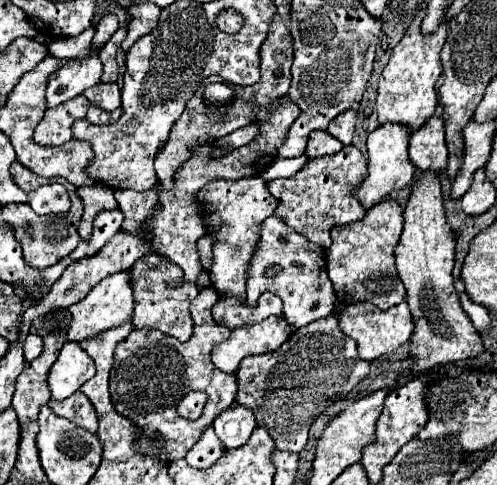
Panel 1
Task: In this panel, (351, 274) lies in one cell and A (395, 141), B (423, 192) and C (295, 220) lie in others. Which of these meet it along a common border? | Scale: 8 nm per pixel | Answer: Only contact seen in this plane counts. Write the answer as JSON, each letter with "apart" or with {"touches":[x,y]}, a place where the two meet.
{"A":{"touches":[378,202]},"B":{"touches":[394,256]},"C":{"touches":[345,224]}}

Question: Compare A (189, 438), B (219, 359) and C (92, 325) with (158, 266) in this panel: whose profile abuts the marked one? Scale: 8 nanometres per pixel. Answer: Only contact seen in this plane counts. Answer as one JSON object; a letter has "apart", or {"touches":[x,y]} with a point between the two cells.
{"A":{"touches":[169,334]},"B":"apart","C":{"touches":[132,293]}}

